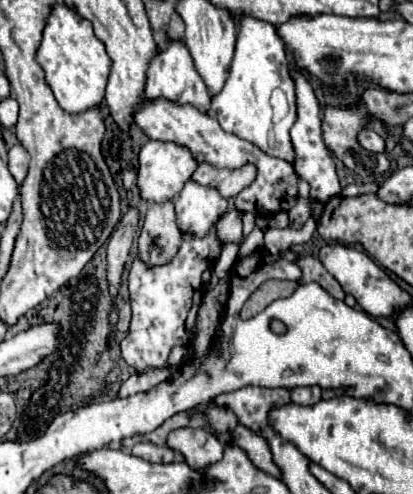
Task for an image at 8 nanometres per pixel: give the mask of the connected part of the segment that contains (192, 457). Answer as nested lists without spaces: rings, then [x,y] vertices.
[[[177,428],[169,434],[167,446],[181,452],[193,470],[203,470],[223,458],[221,442],[203,428]]]

